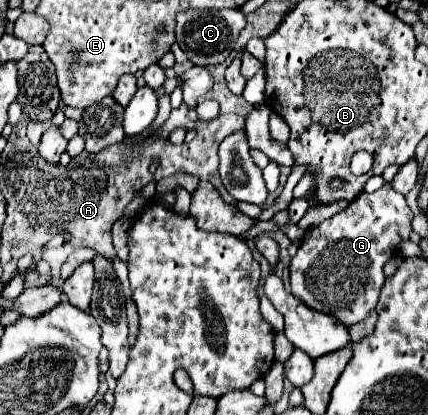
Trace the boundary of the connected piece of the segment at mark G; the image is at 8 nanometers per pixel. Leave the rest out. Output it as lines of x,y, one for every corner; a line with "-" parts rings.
390,184
372,194
364,192
346,210
306,232
290,262
292,294
316,312
336,316
344,326
362,322
376,308
380,288
386,280
382,266
410,238
412,218
404,196

